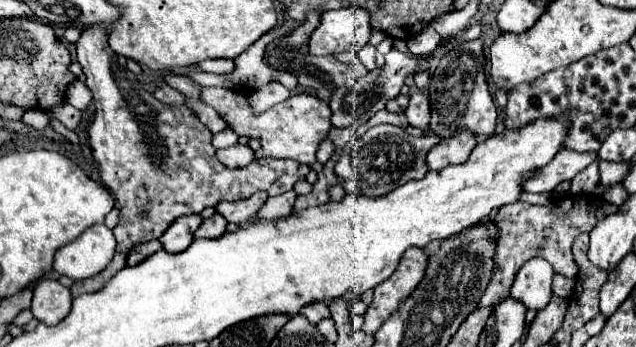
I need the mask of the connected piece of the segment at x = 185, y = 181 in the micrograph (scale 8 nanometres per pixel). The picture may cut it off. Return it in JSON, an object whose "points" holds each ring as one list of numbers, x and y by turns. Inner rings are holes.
{"points":[[91,27,83,29,77,45,77,61,83,67,83,73,87,77,85,85,93,93,93,103,95,103,95,119,89,129,91,137,91,149,93,157,101,169,101,179,103,183,111,189,119,203,119,225,113,229,115,239,117,239,117,249,115,257,111,263,101,271,99,275,83,281,75,281,71,287,71,295,79,297,83,293,95,293,105,287,105,283,125,267,127,253,137,245,145,243,151,239,159,239,165,229,181,215,193,215,201,213,205,207,213,207,219,201,239,201,251,197,255,191,267,191,269,197,281,195,285,191,291,191,293,185,301,179,307,177,311,171,309,165,291,161,291,159,255,159,251,165,241,167,241,169,227,169,223,167,217,157,215,149,211,145,211,131,197,119,193,113,185,107,173,107,157,101,151,93,141,89,141,85,131,77,131,71,127,69,127,59,115,51,111,51,107,43,107,31,101,27],[173,111,187,111,181,119,175,117]]}

